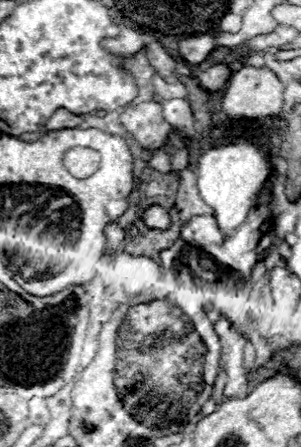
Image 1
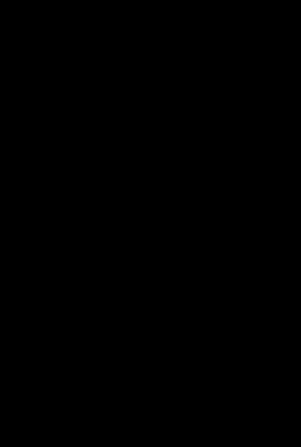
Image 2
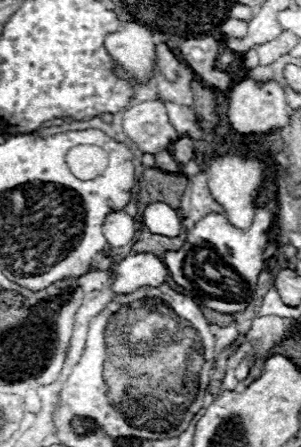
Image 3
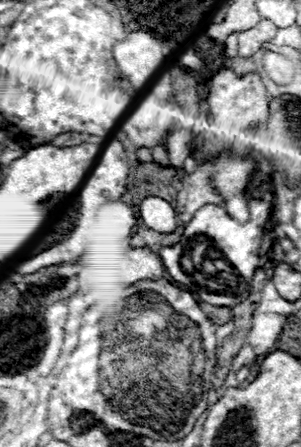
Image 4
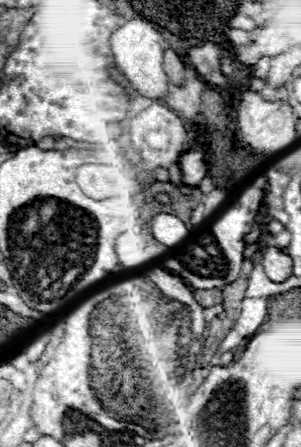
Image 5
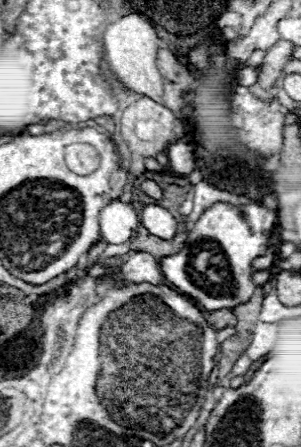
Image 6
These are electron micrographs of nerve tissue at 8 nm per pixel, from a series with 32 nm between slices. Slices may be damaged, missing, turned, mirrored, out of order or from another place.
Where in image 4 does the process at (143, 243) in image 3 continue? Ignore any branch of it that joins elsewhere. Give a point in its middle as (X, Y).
(145, 239)

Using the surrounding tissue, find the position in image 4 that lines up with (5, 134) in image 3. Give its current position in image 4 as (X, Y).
(23, 146)

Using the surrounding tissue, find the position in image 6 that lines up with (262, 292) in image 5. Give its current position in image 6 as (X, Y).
(276, 315)

